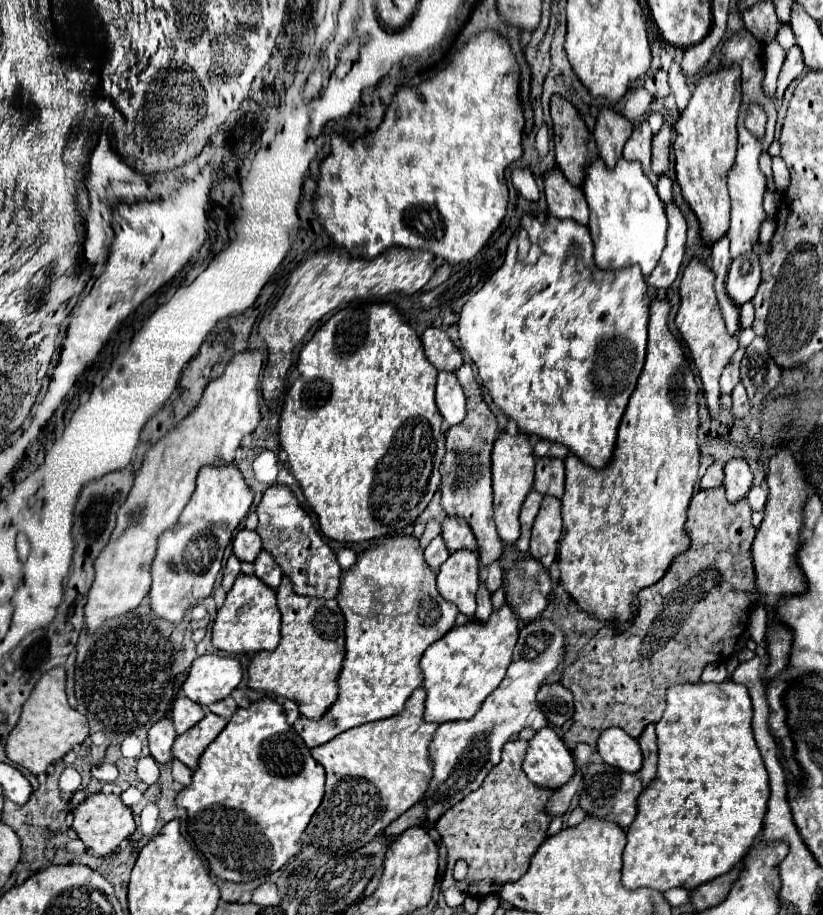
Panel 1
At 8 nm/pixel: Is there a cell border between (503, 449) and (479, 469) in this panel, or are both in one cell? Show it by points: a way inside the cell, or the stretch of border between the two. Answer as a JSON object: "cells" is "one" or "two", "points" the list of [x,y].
{"cells":"two","points":[[499,433],[497,435],[497,440],[494,442],[493,452],[491,455],[491,471],[493,484],[493,519],[496,523],[498,536],[505,545]]}

